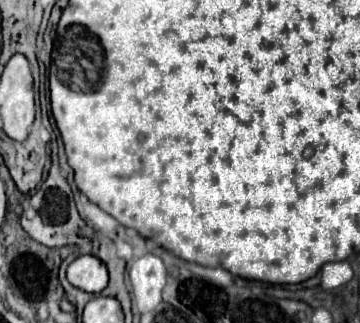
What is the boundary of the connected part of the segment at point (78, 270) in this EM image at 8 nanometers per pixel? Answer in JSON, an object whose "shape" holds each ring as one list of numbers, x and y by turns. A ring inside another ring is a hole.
{"shape":[[80,256,68,266,68,282,84,292,100,294,108,286,108,270,96,256]]}

